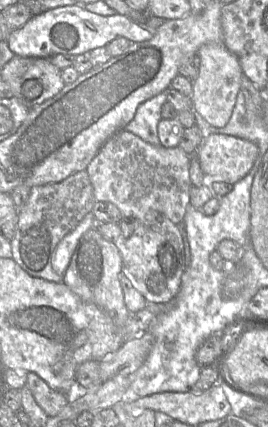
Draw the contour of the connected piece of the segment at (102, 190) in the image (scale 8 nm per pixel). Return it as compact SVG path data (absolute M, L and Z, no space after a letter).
M121 130L111 136L86 168L96 201L115 204L123 219L135 219L151 210L164 214L177 225L182 225L190 205L191 156L176 146L167 148L152 145L139 136Z

